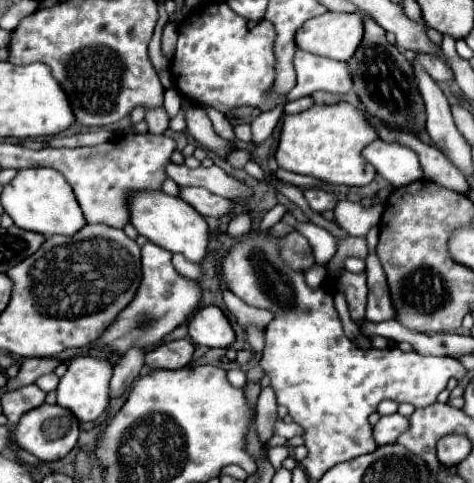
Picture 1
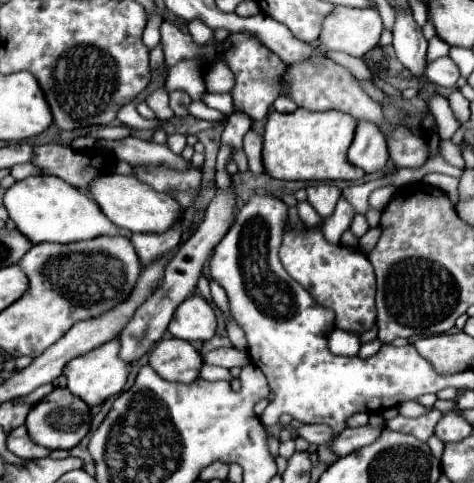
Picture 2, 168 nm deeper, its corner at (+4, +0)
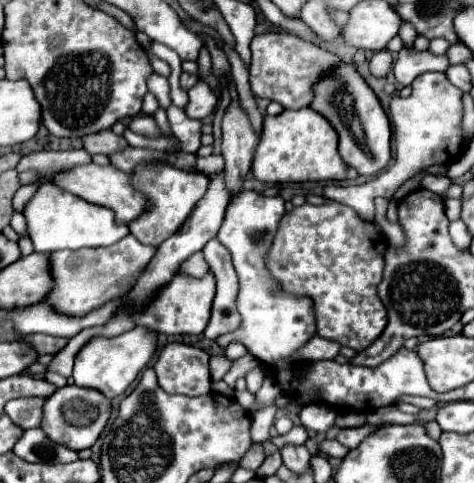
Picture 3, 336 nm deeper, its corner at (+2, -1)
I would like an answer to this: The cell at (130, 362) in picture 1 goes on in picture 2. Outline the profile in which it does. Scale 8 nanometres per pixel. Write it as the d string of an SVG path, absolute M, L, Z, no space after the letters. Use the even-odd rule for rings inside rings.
M230 187L228 191L218 191L216 197L212 199L212 203L206 209L206 217L200 223L198 231L184 243L178 247L176 255L170 259L170 263L166 265L164 271L164 283L160 285L160 289L156 293L152 293L134 313L134 317L130 319L128 327L122 329L120 333L120 359L126 363L138 363L142 355L146 355L154 343L158 343L164 335L164 331L168 329L168 323L176 311L176 307L194 293L196 289L196 281L202 273L204 263L208 261L212 249L216 247L216 243L220 243L220 239L226 235L228 227L232 225L234 219L234 203L236 203L236 193L234 187Z

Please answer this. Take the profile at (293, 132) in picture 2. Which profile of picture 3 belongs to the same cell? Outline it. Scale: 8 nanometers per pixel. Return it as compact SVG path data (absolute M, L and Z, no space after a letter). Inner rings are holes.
M312 108L284 110L278 116L264 116L260 144L252 162L252 174L266 184L282 182L320 182L358 178L358 172L338 156L338 134Z

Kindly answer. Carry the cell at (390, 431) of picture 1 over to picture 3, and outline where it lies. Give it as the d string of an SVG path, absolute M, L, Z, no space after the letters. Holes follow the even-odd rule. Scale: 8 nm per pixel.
M324 440L324 442L320 442L320 452L322 454L326 454L326 456L336 456L336 458L344 458L346 456L346 448L342 446L342 444L338 444L336 440Z

